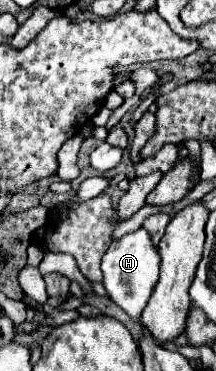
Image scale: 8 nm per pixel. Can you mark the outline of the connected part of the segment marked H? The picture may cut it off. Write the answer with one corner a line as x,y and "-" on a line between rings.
138,229
134,233
124,235
118,241
112,241
108,251
102,257
102,285
106,289
106,295
124,309
134,321
140,319
140,311
146,307
152,289
158,281
158,267
160,257
156,255
156,247
152,241
148,241
148,233
144,229

